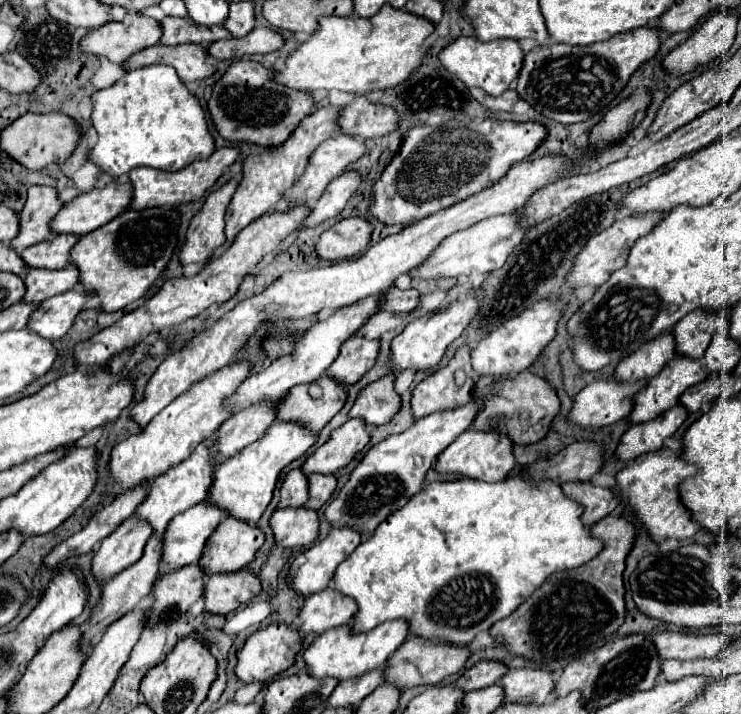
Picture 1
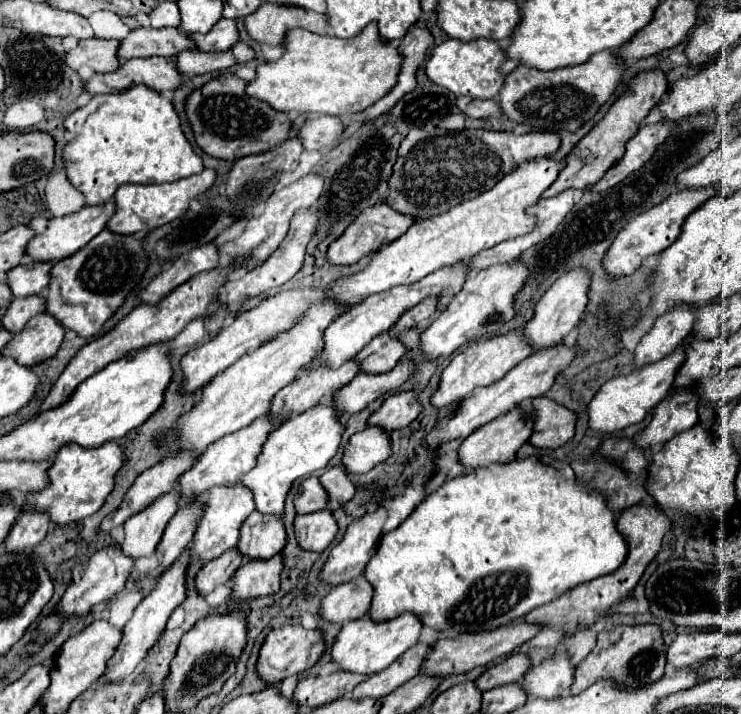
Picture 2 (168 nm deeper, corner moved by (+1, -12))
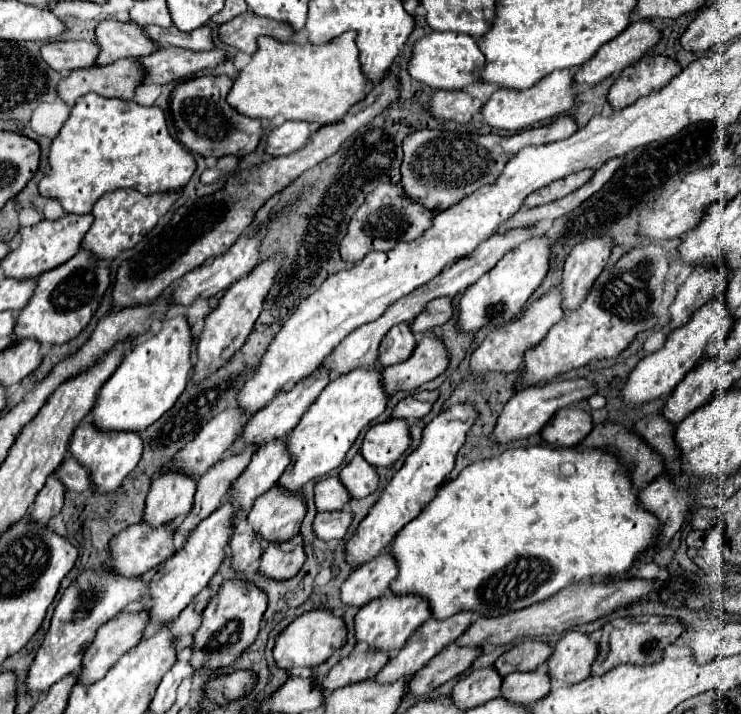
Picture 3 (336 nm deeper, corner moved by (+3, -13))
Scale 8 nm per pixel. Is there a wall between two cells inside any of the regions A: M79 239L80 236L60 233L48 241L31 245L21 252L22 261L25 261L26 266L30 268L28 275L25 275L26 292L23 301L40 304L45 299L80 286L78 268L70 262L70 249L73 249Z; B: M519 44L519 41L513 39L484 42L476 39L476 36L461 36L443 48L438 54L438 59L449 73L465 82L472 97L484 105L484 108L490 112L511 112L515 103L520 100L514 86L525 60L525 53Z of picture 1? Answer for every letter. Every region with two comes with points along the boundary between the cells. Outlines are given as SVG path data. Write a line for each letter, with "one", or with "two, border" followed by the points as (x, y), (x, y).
A: two, border (70, 263), (58, 269), (46, 267), (30, 268)
B: two, border (513, 87), (495, 95), (480, 87), (473, 86), (470, 88)

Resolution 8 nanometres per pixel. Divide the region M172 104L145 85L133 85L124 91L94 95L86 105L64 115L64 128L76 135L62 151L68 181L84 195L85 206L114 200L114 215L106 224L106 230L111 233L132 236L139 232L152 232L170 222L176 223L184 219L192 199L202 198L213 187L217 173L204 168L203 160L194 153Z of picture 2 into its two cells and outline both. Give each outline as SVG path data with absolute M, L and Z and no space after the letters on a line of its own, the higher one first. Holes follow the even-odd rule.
M133 85L124 91L94 95L86 105L64 115L64 128L76 137L64 146L62 161L68 181L84 195L85 206L113 200L116 190L125 184L171 183L203 171L203 160L185 137L172 104L145 85Z
M204 168L201 173L171 183L122 185L114 195L114 215L109 218L106 230L116 235L132 236L139 232L152 232L170 222L176 223L184 219L191 200L202 198L213 187L216 178L215 170Z

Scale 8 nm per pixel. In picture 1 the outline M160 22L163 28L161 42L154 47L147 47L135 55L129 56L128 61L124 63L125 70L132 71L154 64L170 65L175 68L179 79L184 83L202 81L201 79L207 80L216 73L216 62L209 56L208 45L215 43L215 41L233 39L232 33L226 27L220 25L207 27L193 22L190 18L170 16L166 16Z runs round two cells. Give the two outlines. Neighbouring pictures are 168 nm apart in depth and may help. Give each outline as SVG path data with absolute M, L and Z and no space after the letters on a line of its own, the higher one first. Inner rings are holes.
M166 16L162 19L163 36L161 44L177 45L195 43L208 46L215 41L233 39L226 27L220 25L206 26L193 22L190 18Z
M158 43L129 56L124 67L125 70L132 71L154 64L175 68L179 79L184 83L207 80L217 71L216 62L209 56L208 46L195 43L171 46Z

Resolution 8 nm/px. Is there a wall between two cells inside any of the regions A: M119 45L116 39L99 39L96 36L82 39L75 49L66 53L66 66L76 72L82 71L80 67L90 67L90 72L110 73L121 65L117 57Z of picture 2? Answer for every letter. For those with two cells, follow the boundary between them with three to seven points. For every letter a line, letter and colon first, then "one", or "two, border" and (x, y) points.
A: one

